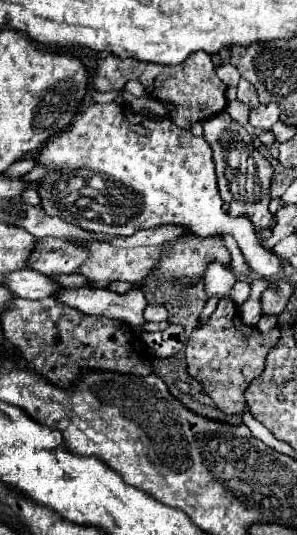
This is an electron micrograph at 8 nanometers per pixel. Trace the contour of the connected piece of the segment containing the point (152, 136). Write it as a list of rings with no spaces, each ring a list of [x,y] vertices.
[[[111,102],[111,104],[91,104],[89,108],[85,108],[85,110],[71,122],[71,126],[69,126],[65,132],[61,132],[59,136],[55,136],[55,138],[39,152],[37,162],[45,166],[45,174],[43,174],[43,178],[39,180],[39,186],[37,186],[37,194],[39,194],[39,198],[41,198],[41,204],[39,204],[39,206],[41,206],[49,216],[59,216],[61,220],[65,220],[65,222],[69,222],[69,224],[75,224],[75,226],[81,226],[83,230],[89,230],[89,232],[97,232],[97,234],[117,234],[117,236],[131,236],[131,234],[135,234],[137,230],[153,228],[153,226],[159,226],[159,224],[183,224],[183,226],[187,226],[191,232],[195,232],[197,236],[205,236],[205,238],[207,238],[207,236],[213,236],[213,234],[231,234],[231,236],[237,240],[237,244],[239,244],[239,248],[241,248],[241,252],[243,252],[243,256],[245,256],[249,268],[251,268],[257,276],[269,278],[269,280],[271,280],[271,278],[277,278],[277,274],[281,272],[281,262],[279,262],[279,258],[277,258],[271,250],[265,250],[265,248],[259,244],[251,220],[249,220],[247,216],[237,216],[237,218],[233,218],[233,216],[227,214],[225,202],[221,200],[219,190],[217,190],[217,176],[215,176],[213,150],[211,150],[211,146],[207,144],[207,140],[205,140],[203,136],[193,136],[189,130],[177,128],[177,124],[175,124],[169,116],[165,116],[165,118],[161,120],[161,118],[151,118],[151,116],[147,116],[147,114],[135,114],[133,110],[129,110],[127,106],[117,104],[117,102]]]

